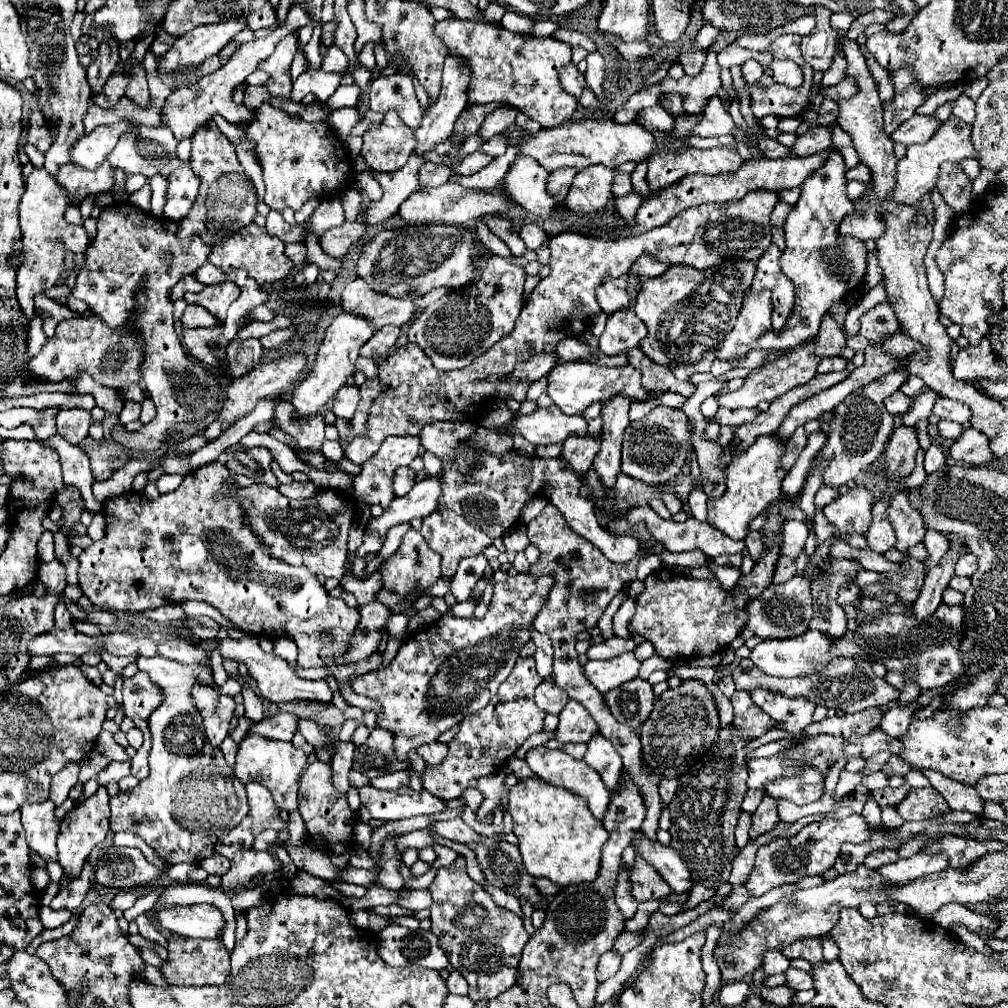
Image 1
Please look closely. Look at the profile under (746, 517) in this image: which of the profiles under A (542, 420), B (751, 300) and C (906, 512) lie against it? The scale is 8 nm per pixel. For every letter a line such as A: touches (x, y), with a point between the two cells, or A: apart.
A: apart
B: apart
C: apart

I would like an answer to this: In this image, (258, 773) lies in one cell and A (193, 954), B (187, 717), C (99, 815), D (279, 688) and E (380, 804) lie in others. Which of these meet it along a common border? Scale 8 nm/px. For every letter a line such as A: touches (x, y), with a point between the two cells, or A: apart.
A: apart
B: touches (236, 777)
C: apart
D: apart
E: apart

